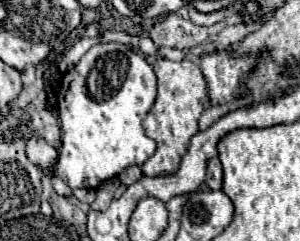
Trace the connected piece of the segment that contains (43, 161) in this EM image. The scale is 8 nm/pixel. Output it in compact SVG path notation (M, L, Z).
M32 136L28 140L26 154L28 154L28 160L32 164L40 166L42 170L52 170L56 164L56 158L58 158L56 148L52 148L48 142L42 142L42 138L38 138L38 136Z

